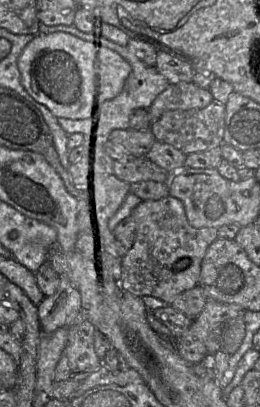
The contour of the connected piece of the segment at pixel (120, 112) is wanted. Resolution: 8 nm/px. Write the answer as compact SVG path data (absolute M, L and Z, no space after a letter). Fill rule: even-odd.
M55 25L55 31L63 31L69 34L72 34L80 39L85 41L94 42L101 46L107 47L118 52L122 55L129 63L132 65L132 72L129 75L127 81L125 82L124 88L120 95L112 102L112 116L107 121L106 125L101 131L101 135L109 135L114 130L127 130L129 129L129 122L132 116L137 111L143 111L150 108L154 100L157 98L159 94L161 94L169 85L169 81L161 75L155 67L148 68L146 64L141 61L137 55L127 46L119 45L107 38L102 36L96 36L93 33L85 33L80 31L74 25L66 26L66 25Z

